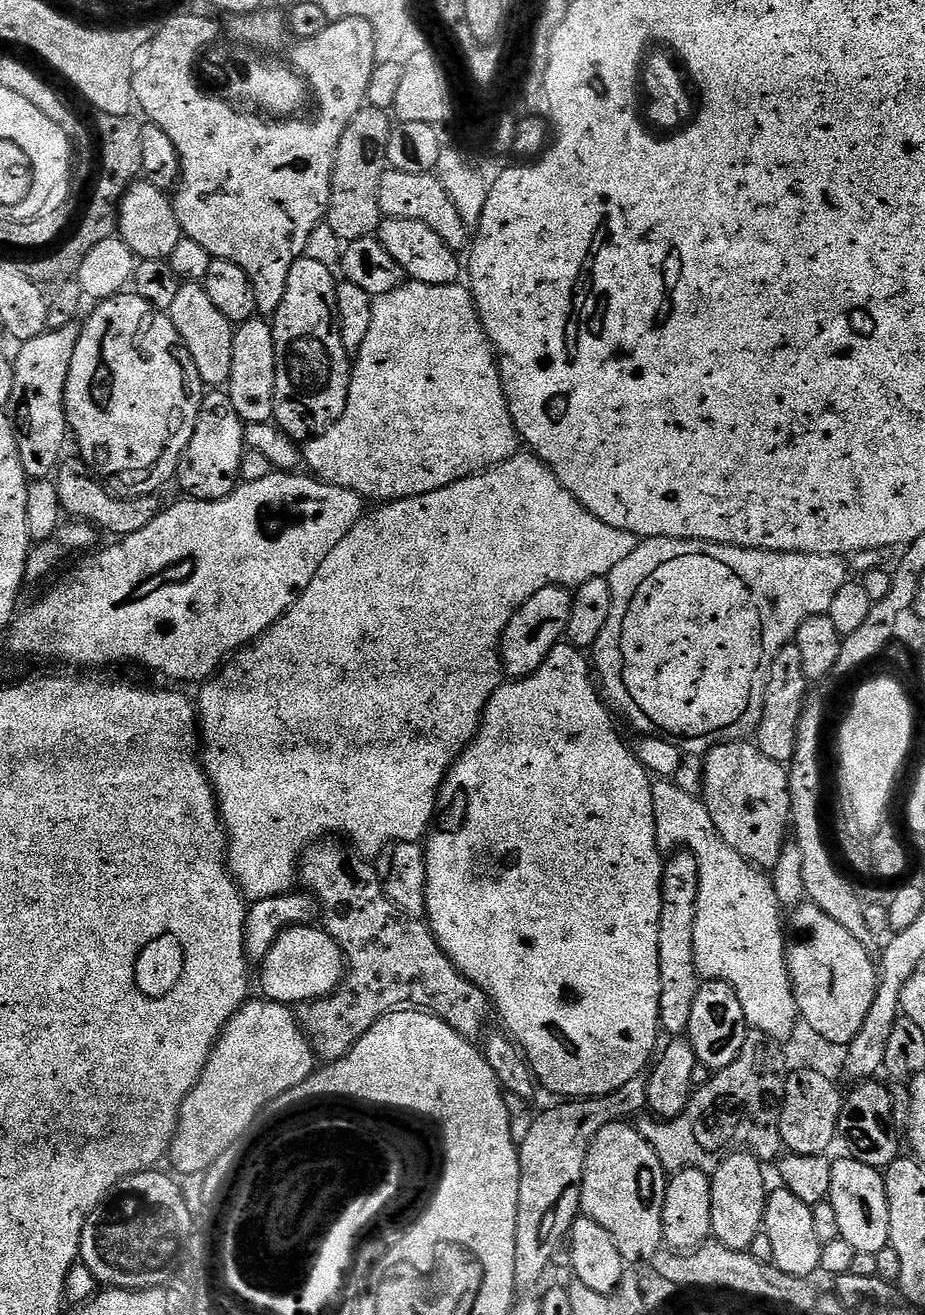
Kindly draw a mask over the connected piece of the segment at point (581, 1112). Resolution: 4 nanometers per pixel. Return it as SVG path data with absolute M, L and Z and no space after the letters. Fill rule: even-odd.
M641 1074L630 1078L624 1088L614 1090L608 1096L591 1098L572 1098L567 1102L556 1102L553 1108L537 1115L530 1126L530 1135L526 1142L518 1145L520 1153L520 1181L518 1182L518 1218L514 1230L514 1278L516 1287L521 1293L528 1294L532 1287L544 1276L544 1271L552 1264L560 1243L572 1231L572 1223L580 1211L580 1191L582 1190L582 1174L586 1166L586 1154L590 1150L590 1142L602 1130L602 1126L636 1118L648 1107L648 1076Z

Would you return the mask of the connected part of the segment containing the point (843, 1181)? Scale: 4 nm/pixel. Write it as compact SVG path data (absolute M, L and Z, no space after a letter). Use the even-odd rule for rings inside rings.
M851 1158L832 1160L830 1174L830 1194L827 1203L834 1206L838 1218L840 1239L850 1242L856 1252L876 1254L878 1250L889 1247L890 1206L886 1198L886 1186L881 1169L866 1166Z

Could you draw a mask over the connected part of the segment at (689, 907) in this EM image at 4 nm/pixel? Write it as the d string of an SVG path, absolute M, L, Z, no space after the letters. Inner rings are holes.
M676 850L665 859L662 874L662 914L658 922L658 974L660 975L660 1026L672 1038L685 1035L694 1011L694 998L702 977L696 969L694 950L694 918L698 902L700 871L698 858L687 850Z

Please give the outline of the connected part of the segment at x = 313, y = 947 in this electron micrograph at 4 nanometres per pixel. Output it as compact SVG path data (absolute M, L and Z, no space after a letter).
M294 924L270 946L270 954L259 965L263 999L295 1006L330 996L346 980L344 951L320 926Z

